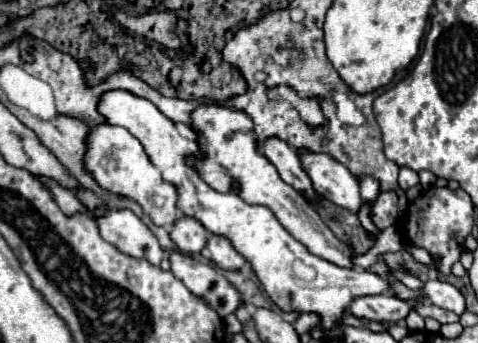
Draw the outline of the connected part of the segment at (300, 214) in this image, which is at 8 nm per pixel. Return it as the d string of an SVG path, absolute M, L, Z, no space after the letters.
M201 105L193 111L193 125L197 127L197 135L201 139L201 151L205 153L203 161L189 157L189 165L197 167L205 183L209 183L215 191L229 191L231 181L241 183L241 199L247 203L265 205L273 211L277 221L299 239L313 255L335 263L339 267L355 267L353 257L355 251L351 245L341 241L321 219L321 215L305 201L301 193L289 187L279 175L277 169L257 151L257 141L253 135L253 121L243 111L233 111L219 105Z

